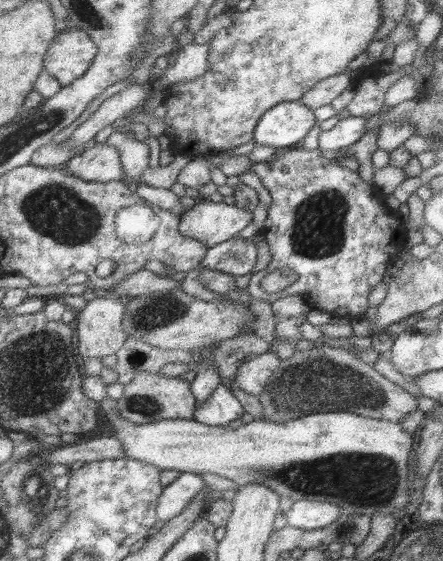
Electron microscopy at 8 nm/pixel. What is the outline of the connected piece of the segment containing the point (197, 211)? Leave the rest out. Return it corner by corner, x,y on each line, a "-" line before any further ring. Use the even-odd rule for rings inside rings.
200,199
192,208
179,217
178,232
210,248
225,240
238,237
244,226
252,221
249,210
226,205
222,201
213,203

